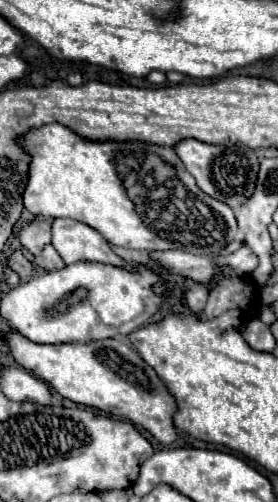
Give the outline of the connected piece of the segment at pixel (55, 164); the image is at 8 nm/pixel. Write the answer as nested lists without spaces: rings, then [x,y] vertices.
[[[54,122],[54,124],[44,124],[40,128],[30,128],[28,132],[24,132],[22,136],[18,136],[18,146],[30,154],[30,168],[28,168],[28,184],[24,190],[24,208],[34,214],[34,216],[44,216],[44,218],[72,218],[78,222],[84,222],[88,226],[92,226],[94,230],[98,230],[106,242],[114,244],[114,246],[126,246],[126,248],[136,248],[136,250],[186,250],[190,254],[216,254],[220,252],[228,242],[234,240],[236,234],[236,218],[230,206],[226,206],[224,202],[214,200],[212,196],[204,194],[196,182],[194,176],[184,168],[182,160],[178,160],[178,156],[174,156],[176,152],[170,146],[158,146],[158,144],[148,144],[148,142],[140,142],[140,140],[128,140],[128,142],[116,142],[116,140],[86,140],[82,136],[78,136],[74,130]]]

